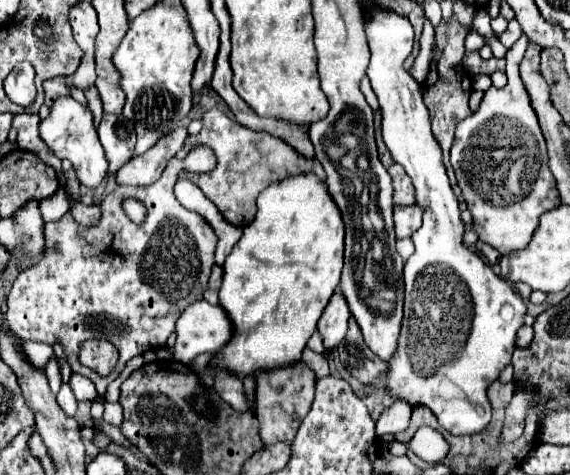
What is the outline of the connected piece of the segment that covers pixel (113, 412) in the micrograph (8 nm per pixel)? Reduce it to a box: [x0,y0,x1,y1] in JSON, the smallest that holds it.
[103,403,123,427]

